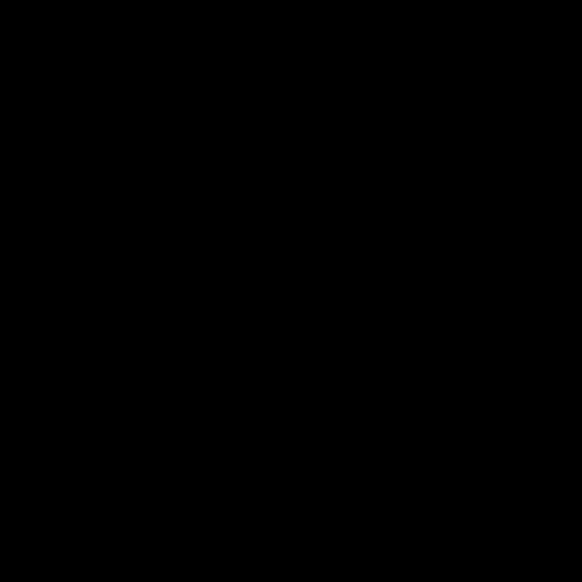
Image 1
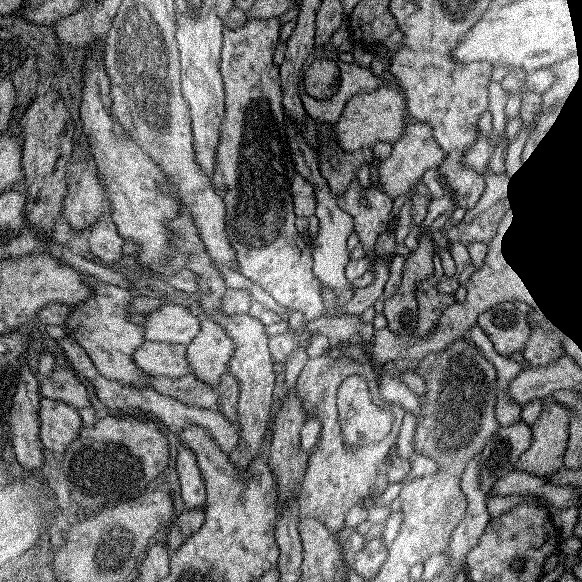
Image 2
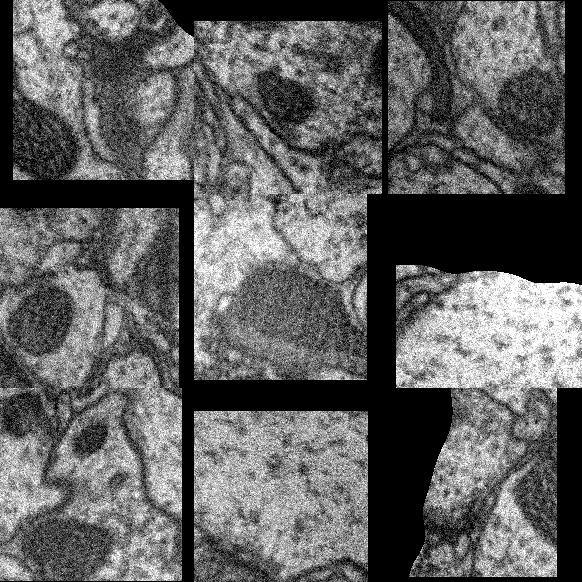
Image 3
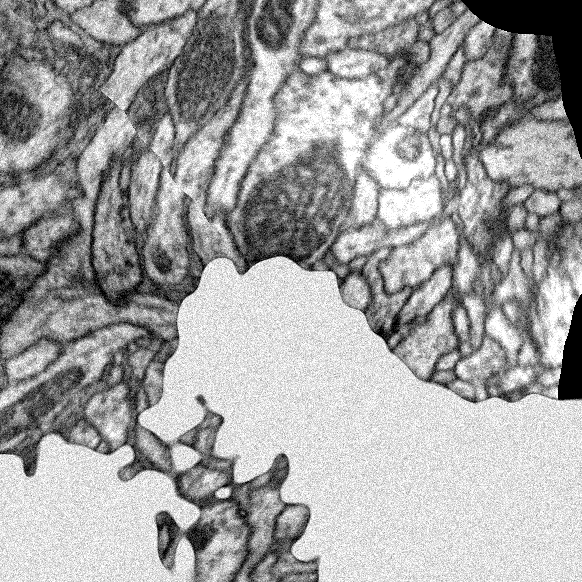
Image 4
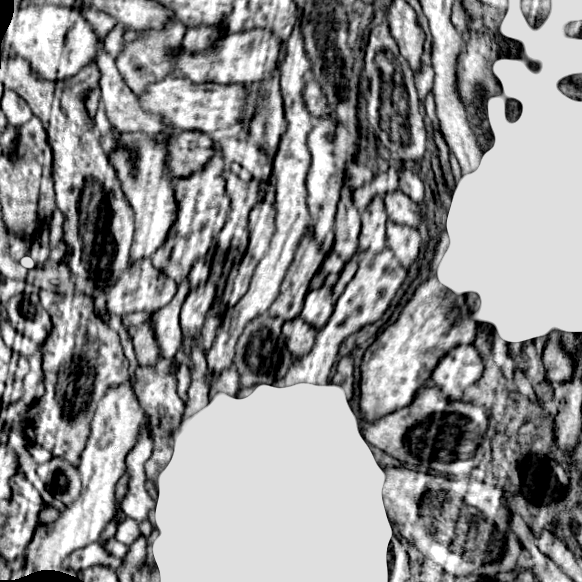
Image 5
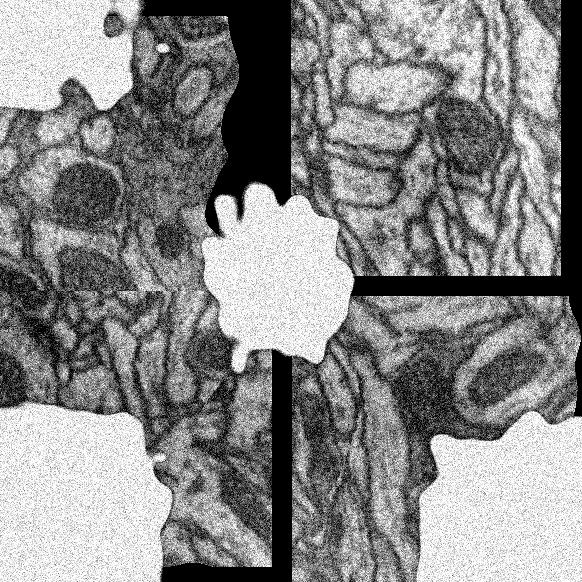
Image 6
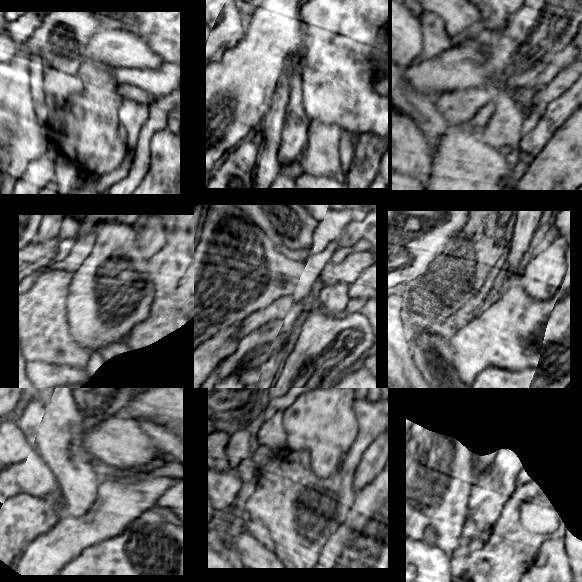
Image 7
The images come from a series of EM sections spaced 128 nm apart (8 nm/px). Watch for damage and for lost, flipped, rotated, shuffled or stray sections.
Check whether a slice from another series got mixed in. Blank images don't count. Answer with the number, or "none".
3

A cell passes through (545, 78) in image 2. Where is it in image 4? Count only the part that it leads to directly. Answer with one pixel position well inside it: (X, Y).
(538, 200)

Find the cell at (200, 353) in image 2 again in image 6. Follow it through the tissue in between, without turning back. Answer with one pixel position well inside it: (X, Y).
(535, 246)

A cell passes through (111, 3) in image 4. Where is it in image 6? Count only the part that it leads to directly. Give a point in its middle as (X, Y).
(450, 313)

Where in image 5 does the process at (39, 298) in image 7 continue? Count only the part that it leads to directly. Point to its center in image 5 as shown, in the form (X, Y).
(25, 193)

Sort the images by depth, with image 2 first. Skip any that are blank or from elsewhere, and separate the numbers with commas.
2, 4, 6, 5, 7

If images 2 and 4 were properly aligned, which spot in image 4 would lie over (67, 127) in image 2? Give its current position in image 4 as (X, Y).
(132, 165)

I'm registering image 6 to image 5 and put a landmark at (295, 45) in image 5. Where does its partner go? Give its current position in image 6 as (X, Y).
(494, 62)

